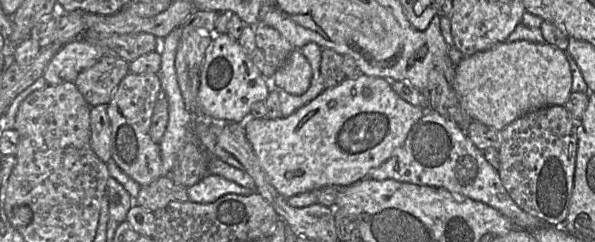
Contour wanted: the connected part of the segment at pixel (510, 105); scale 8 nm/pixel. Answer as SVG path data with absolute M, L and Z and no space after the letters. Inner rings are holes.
M505 41L463 57L455 72L454 88L463 110L473 121L498 131L533 111L565 105L572 93L566 52L546 42Z

